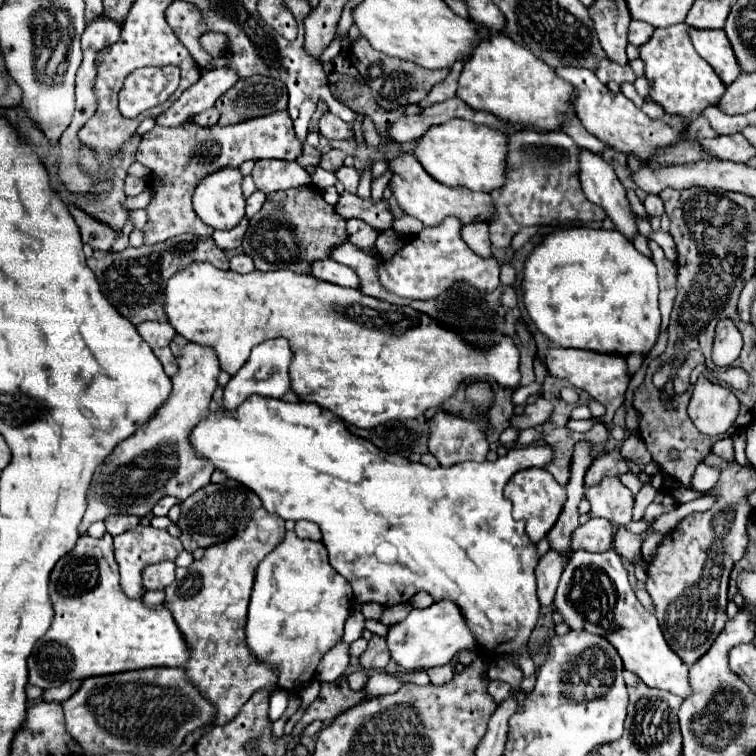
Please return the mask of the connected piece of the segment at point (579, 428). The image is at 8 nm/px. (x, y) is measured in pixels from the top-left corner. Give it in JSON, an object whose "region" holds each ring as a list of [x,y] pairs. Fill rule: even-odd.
{"region":[[[599,418],[588,419],[588,420],[569,420],[566,427],[571,431],[577,431],[579,433],[584,433],[589,431],[593,425],[600,423]]]}

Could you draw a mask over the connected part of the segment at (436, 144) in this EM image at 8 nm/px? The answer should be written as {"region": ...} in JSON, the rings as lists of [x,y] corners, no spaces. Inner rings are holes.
{"region":[[[447,120],[445,124],[435,124],[425,132],[425,136],[417,138],[413,146],[413,154],[419,164],[447,186],[461,186],[477,192],[491,192],[503,184],[505,174],[505,154],[507,154],[507,136],[501,130],[479,126],[467,120]]]}

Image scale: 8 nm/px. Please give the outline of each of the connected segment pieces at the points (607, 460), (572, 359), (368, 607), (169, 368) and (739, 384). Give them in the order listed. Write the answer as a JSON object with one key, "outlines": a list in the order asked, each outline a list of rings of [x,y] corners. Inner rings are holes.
{"outlines":[[[[607,452],[607,454],[603,454],[603,456],[593,460],[591,468],[585,474],[585,484],[593,486],[605,476],[619,476],[619,474],[623,474],[627,470],[625,464],[627,462],[621,456],[621,452]]],[[[549,348],[547,352],[547,370],[555,376],[561,376],[569,380],[573,386],[585,390],[591,394],[591,398],[599,400],[607,413],[600,419],[603,424],[610,424],[615,410],[625,400],[625,390],[629,386],[629,368],[627,368],[627,356],[617,356],[615,352],[589,352],[589,350],[577,350],[577,348]]],[[[367,602],[367,604],[361,604],[361,612],[363,612],[365,618],[379,620],[381,614],[383,614],[383,606],[381,604],[373,604],[373,602]]],[[[165,346],[165,348],[155,348],[153,352],[155,352],[155,356],[161,360],[161,364],[163,364],[163,368],[165,368],[165,374],[167,374],[167,376],[173,376],[179,366],[177,366],[177,360],[175,360],[171,348],[169,348],[169,346]]],[[[727,368],[725,372],[719,374],[719,382],[723,382],[723,385],[730,389],[745,391],[749,388],[749,374],[741,368]]]]}

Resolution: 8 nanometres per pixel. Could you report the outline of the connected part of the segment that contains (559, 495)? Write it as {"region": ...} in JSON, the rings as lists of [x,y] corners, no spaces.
{"region":[[[527,468],[511,476],[511,480],[505,486],[505,498],[513,502],[513,516],[517,520],[525,520],[525,532],[537,544],[553,528],[567,500],[567,494],[565,488],[557,484],[557,480],[545,468]]]}

